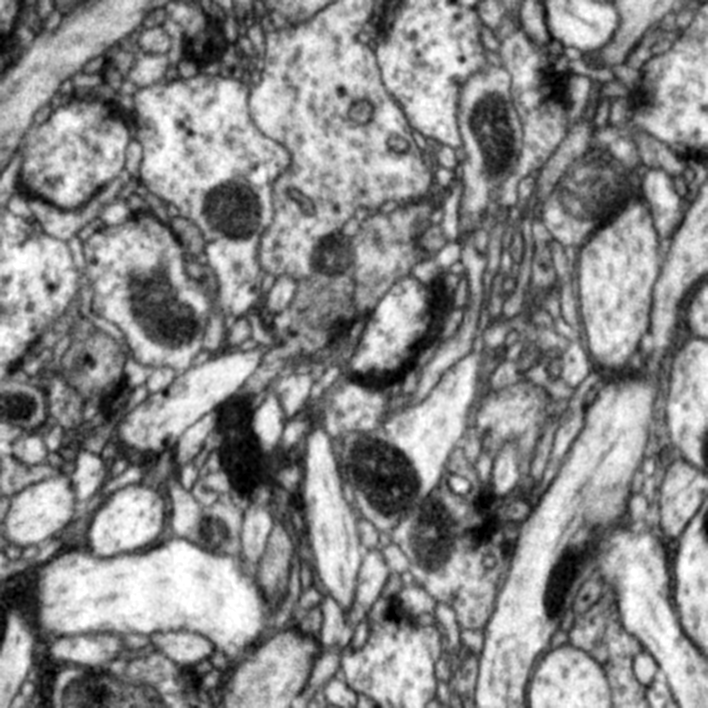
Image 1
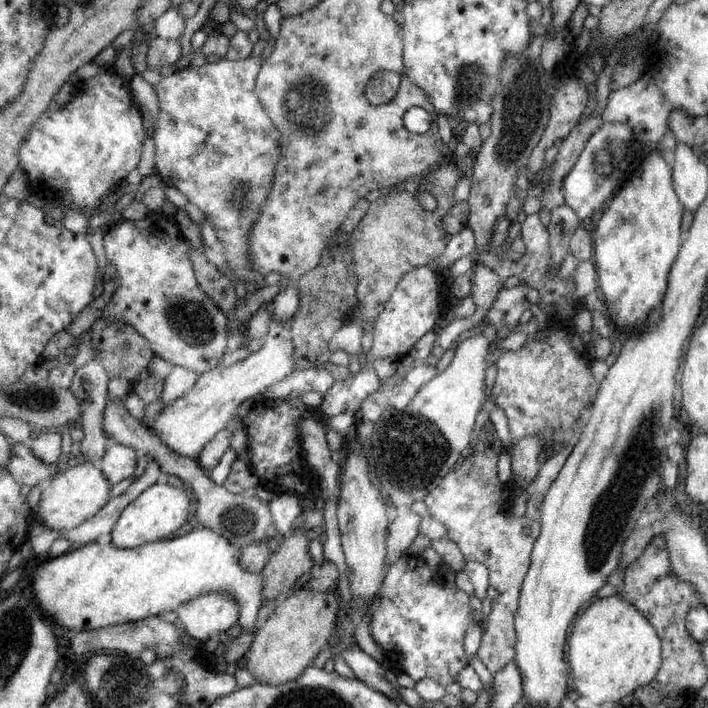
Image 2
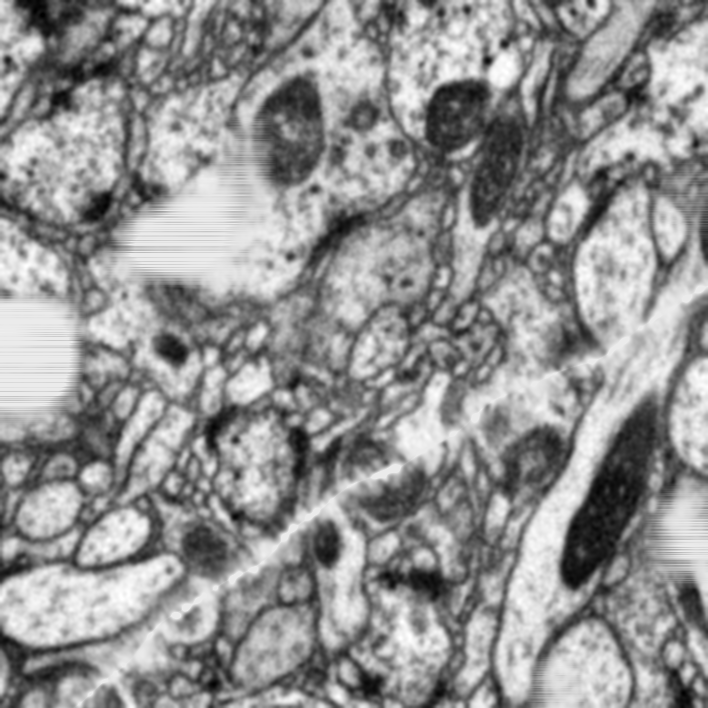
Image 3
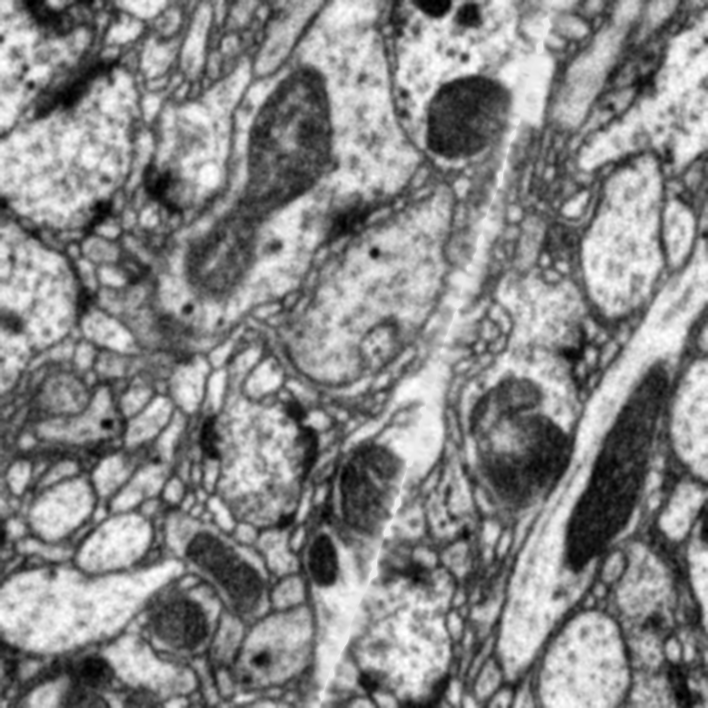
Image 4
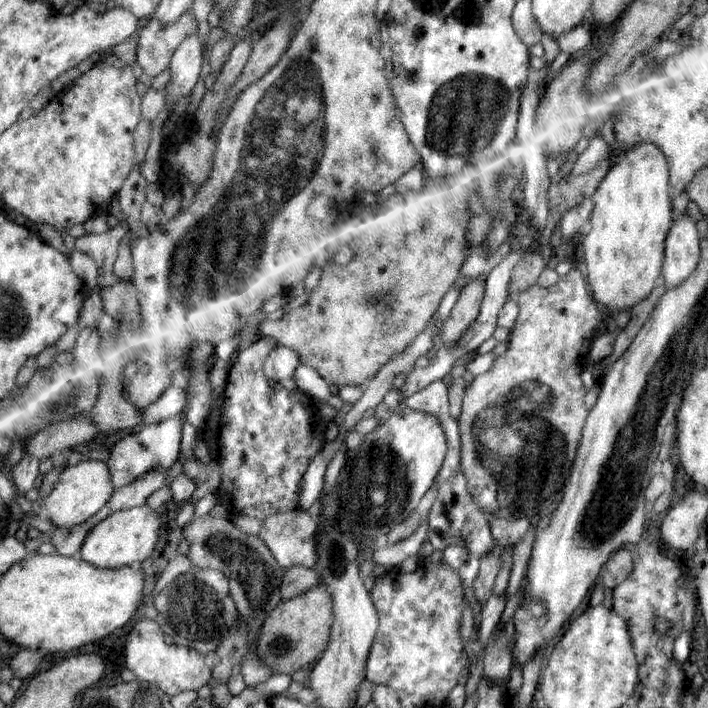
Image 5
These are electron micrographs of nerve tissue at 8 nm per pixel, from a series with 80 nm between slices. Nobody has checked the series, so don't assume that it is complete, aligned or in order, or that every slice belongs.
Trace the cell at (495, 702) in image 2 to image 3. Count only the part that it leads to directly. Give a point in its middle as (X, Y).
(486, 695)

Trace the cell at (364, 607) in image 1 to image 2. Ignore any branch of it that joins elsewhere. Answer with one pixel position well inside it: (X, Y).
(402, 533)

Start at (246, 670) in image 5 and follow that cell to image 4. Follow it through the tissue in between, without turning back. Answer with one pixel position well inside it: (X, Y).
(239, 575)

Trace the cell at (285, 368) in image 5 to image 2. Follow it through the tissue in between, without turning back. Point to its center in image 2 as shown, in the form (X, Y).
(187, 426)

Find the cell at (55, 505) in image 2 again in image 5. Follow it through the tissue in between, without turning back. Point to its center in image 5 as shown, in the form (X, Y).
(84, 489)

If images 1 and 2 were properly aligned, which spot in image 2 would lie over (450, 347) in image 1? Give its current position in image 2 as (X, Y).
(467, 321)

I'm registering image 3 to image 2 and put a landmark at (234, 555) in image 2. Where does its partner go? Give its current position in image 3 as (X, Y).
(201, 580)

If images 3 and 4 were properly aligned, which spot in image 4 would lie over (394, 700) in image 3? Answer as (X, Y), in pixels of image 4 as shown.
(390, 698)

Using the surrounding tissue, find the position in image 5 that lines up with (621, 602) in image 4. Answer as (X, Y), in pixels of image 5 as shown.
(625, 605)

